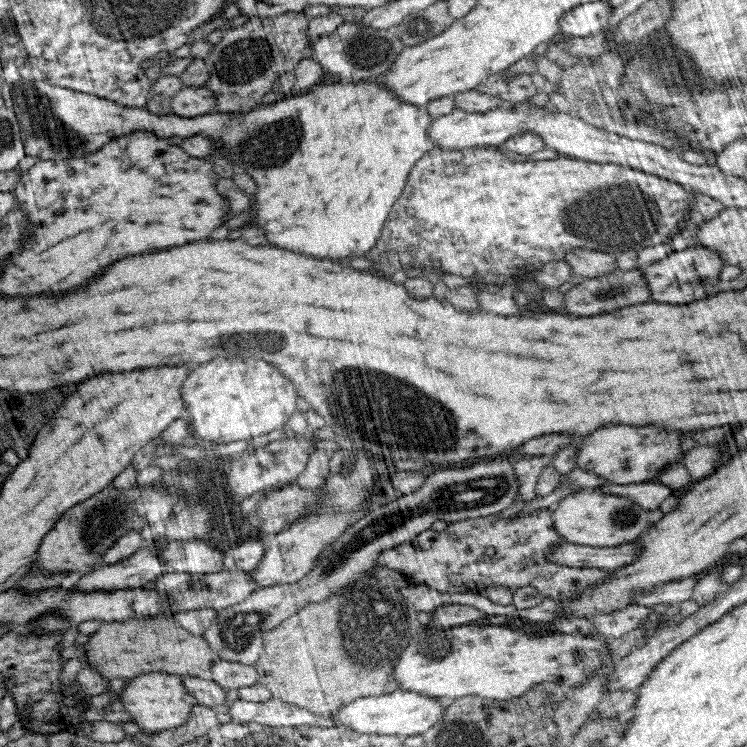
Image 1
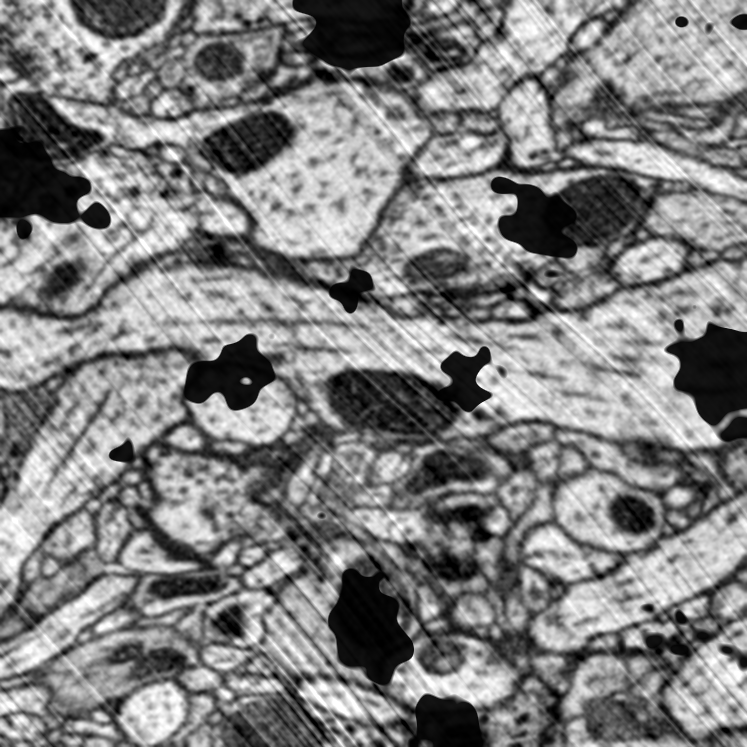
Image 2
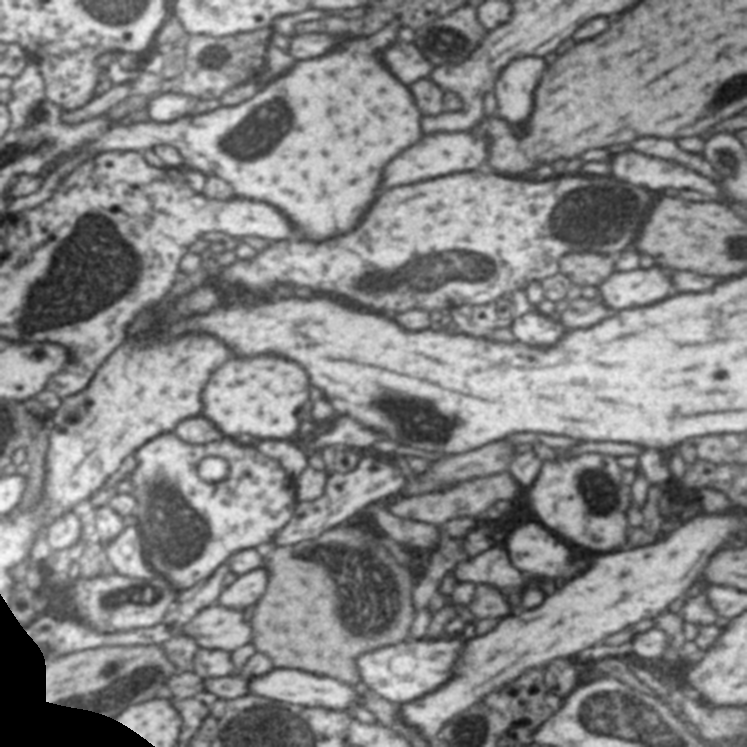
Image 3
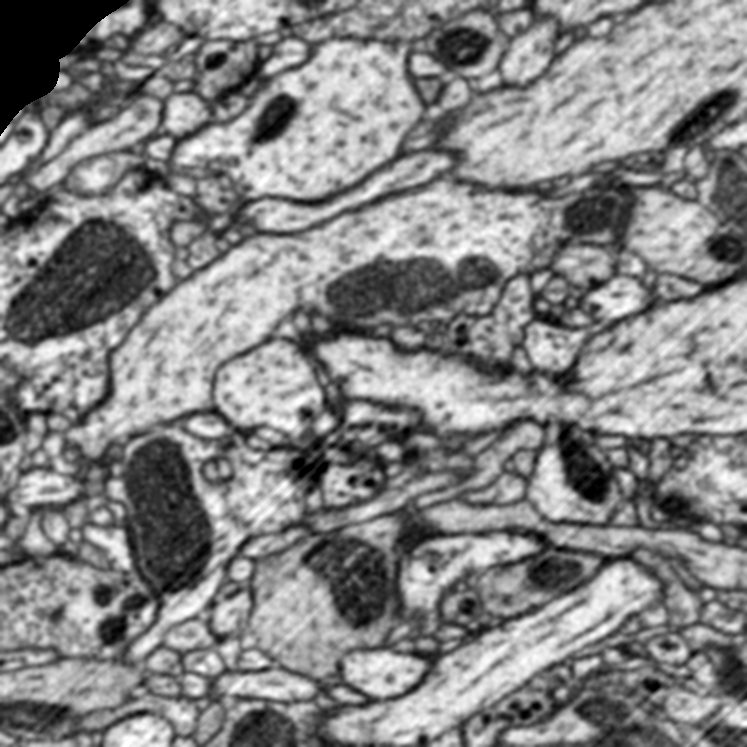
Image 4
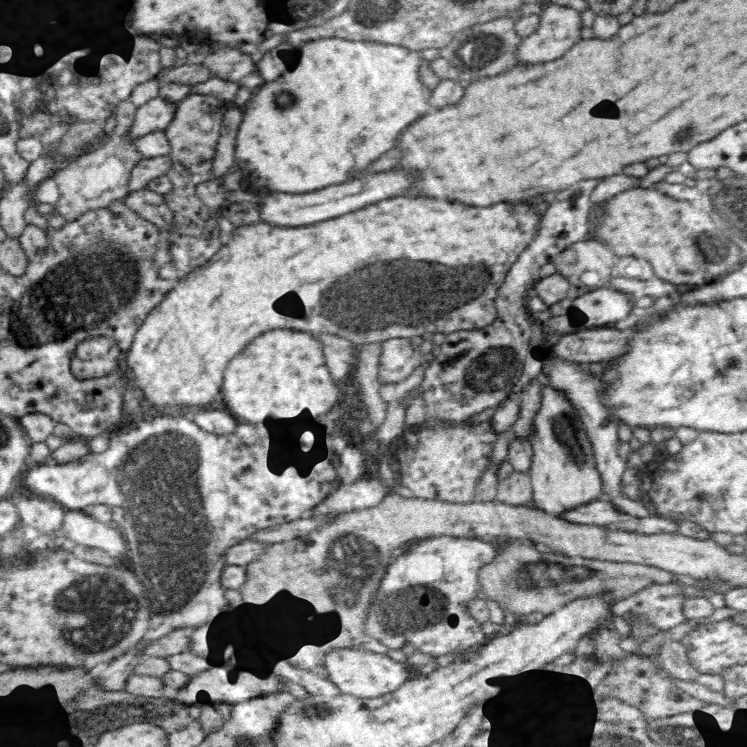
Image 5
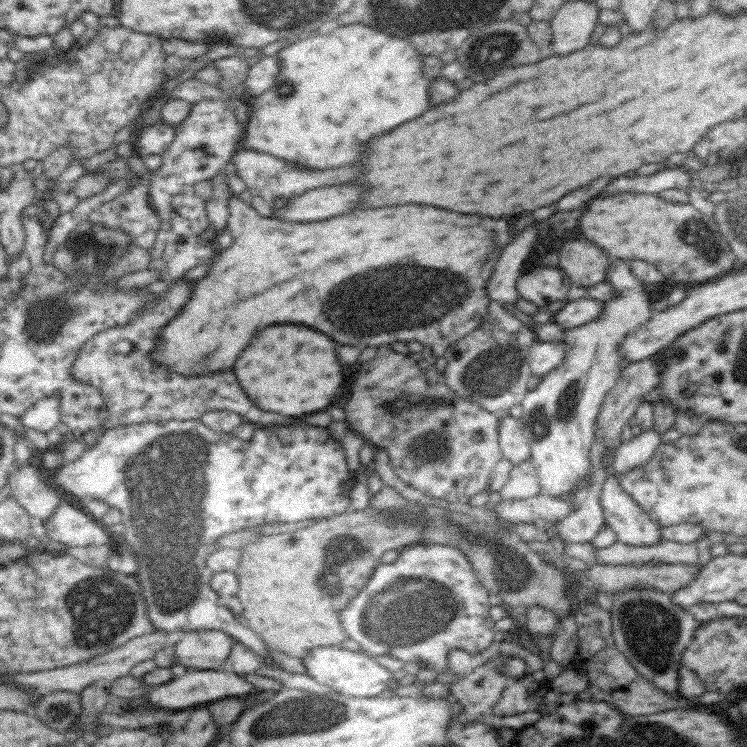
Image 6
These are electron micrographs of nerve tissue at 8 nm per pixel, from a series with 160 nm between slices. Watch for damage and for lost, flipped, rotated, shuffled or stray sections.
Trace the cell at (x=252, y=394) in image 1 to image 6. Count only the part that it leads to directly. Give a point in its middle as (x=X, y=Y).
(x=290, y=370)

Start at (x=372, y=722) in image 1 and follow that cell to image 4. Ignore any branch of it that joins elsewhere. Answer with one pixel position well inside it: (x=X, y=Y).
(x=280, y=686)

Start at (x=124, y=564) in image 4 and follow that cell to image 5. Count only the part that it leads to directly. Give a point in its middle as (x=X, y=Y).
(x=80, y=528)

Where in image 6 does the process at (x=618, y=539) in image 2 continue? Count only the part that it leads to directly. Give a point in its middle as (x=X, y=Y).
(x=559, y=417)

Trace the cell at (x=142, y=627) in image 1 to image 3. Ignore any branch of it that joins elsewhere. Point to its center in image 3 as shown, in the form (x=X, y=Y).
(x=90, y=688)

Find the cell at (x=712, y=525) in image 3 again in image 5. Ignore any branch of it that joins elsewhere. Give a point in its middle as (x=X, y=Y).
(x=338, y=732)

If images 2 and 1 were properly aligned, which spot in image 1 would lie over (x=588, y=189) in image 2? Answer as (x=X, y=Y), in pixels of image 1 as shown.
(x=597, y=192)

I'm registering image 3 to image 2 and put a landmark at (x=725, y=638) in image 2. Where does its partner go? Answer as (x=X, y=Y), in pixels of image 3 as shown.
(x=720, y=636)

